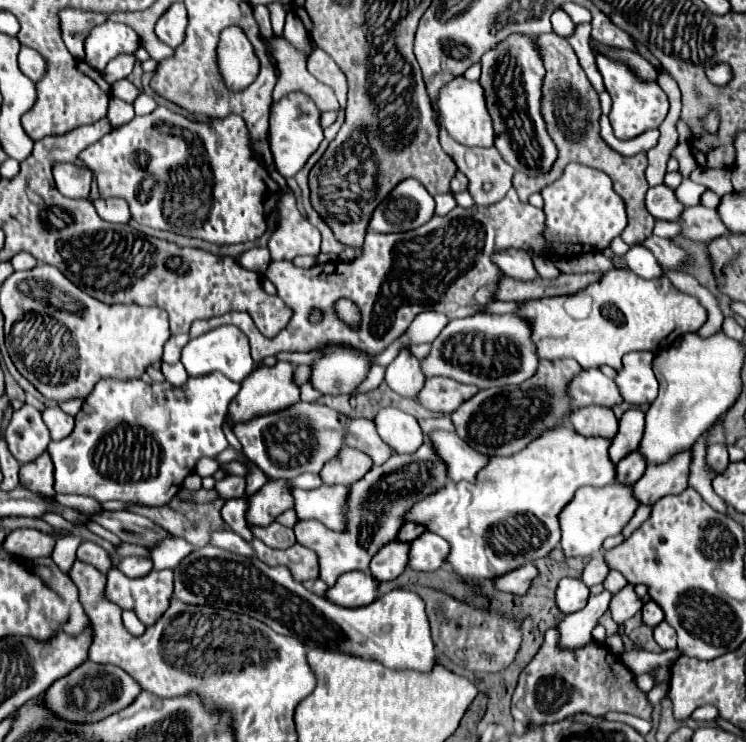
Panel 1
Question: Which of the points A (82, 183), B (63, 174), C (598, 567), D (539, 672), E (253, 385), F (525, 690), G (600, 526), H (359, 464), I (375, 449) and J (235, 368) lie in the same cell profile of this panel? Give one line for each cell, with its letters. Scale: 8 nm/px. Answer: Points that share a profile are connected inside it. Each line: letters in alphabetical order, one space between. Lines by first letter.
A B
C
D F
E
G
H
I
J

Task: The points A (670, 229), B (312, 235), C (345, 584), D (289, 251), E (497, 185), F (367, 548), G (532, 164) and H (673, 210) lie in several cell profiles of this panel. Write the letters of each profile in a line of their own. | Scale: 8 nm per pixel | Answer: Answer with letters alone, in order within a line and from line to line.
A
B D
C
E
F
G
H

